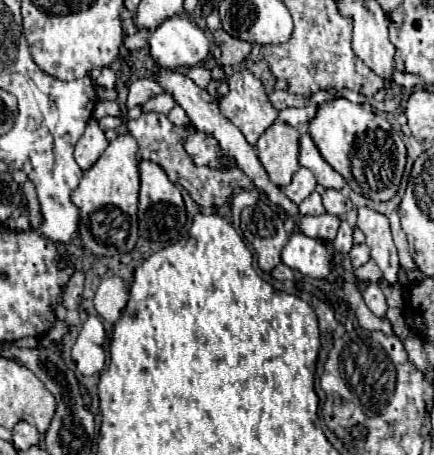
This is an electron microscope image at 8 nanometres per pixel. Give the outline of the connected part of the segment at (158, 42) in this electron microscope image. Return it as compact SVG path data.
M171 16L155 28L149 38L151 56L163 68L197 66L209 56L209 40L205 32L187 16Z

